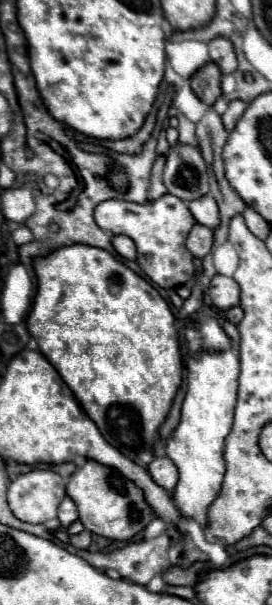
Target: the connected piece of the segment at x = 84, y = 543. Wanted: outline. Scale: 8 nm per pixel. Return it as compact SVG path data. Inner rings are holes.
M83 531L79 535L69 535L69 543L77 549L87 549L89 543L91 543L91 533L89 531Z

